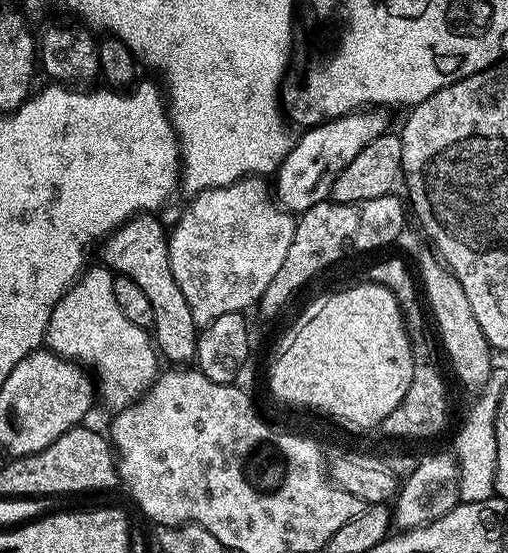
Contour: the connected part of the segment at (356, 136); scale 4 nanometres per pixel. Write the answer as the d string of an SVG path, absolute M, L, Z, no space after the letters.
M363 108L303 129L302 138L300 134L272 178L272 190L278 205L287 212L300 215L308 208L327 201L336 176L340 176L340 172L344 172L360 152L364 152L367 144L387 133L386 114L382 108Z

